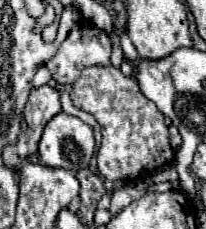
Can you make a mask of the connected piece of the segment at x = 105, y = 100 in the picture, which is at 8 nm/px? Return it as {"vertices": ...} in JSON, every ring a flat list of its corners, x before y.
{"vertices":[[92,66,92,68,84,68,82,76,74,82,70,98,74,102,76,108,90,112,100,128,102,128,102,144,98,150,98,172,106,178,106,180,122,180,122,182,130,182,136,180,146,174,152,174,154,170,168,166,174,162,174,148,170,146,168,140,168,128,164,124,164,116,162,112,154,106,154,102,150,102,138,88,136,78,126,78,118,68,114,66]]}

